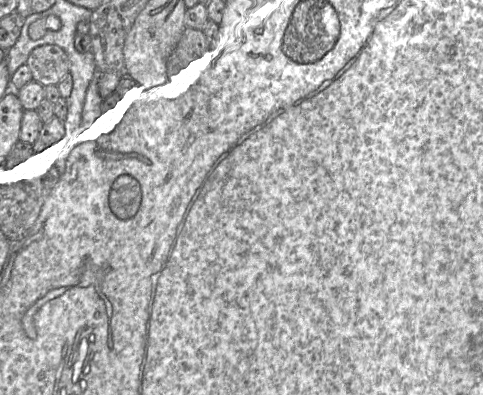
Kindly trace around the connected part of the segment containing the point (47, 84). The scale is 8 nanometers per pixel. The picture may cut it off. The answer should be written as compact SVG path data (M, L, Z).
M45 45L36 48L26 66L32 77L30 82L41 86L45 96L58 97L58 85L68 73L68 59L60 47Z

